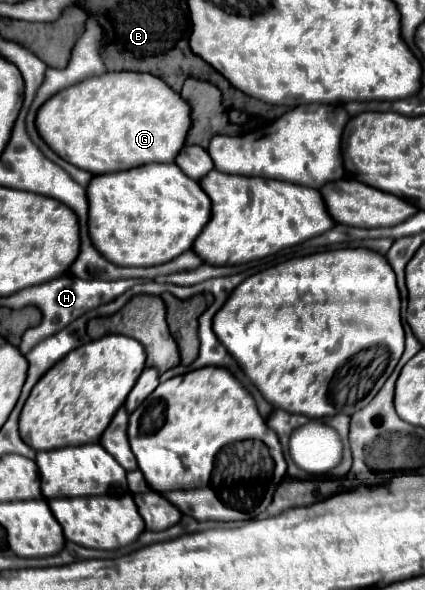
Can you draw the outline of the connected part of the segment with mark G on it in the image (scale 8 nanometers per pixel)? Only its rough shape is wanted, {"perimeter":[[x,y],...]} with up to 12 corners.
{"perimeter":[[107,72],[49,98],[43,140],[91,174],[175,162],[189,104]]}

